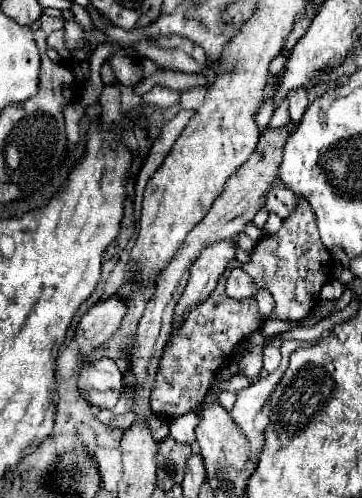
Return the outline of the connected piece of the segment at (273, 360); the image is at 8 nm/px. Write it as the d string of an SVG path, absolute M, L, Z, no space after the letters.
M271 343L265 345L265 349L263 349L263 367L265 367L269 373L273 373L273 371L279 367L279 363L281 363L281 353L279 353L279 349L273 347Z

